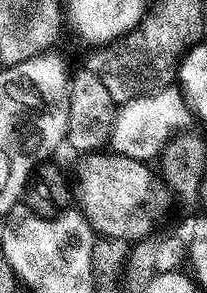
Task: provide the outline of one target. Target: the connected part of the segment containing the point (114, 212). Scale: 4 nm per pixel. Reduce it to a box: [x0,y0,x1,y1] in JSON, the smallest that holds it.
[76,154,172,242]

